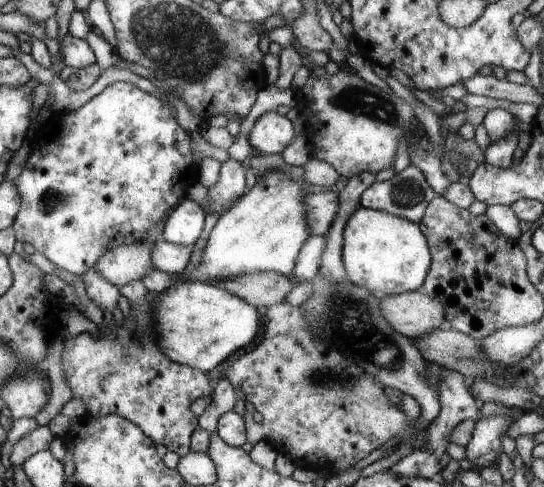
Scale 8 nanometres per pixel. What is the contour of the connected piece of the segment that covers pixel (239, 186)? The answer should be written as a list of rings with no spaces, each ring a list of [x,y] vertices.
[[[229,159],[220,168],[219,180],[208,189],[209,198],[213,202],[213,209],[209,214],[221,212],[221,206],[227,202],[234,204],[247,192],[245,186],[246,163]]]

